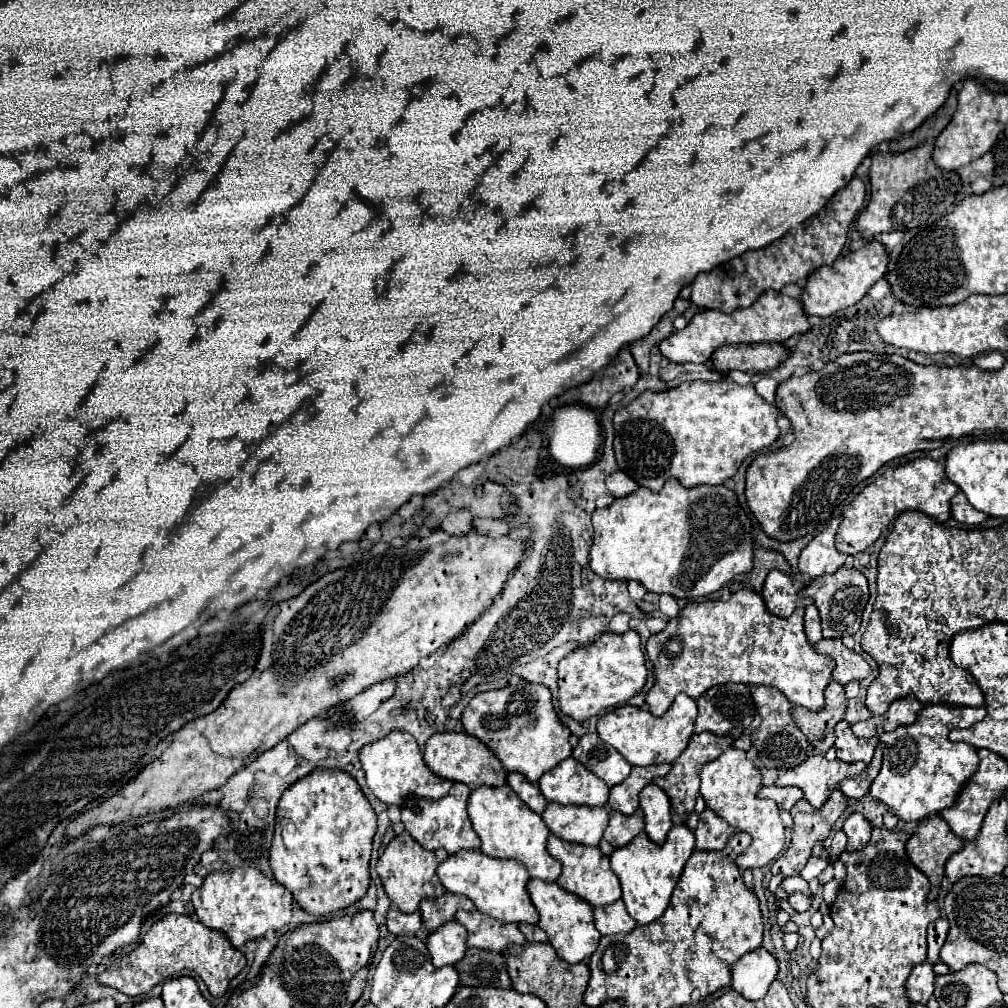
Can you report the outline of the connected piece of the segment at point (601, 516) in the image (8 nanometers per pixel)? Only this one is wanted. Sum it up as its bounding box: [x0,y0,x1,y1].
[590,479,758,601]

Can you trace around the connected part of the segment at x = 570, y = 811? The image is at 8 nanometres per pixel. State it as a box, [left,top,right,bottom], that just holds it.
[542,803,608,847]

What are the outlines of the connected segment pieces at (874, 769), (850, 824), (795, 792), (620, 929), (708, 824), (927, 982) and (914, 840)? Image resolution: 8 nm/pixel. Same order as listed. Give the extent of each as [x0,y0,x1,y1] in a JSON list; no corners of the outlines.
[[840,749,882,799],[842,813,872,851],[759,785,803,811],[594,901,636,935],[694,807,734,851],[906,963,934,1005],[906,815,964,899]]

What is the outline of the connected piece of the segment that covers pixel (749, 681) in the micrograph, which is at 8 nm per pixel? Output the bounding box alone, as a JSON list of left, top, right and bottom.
[646,589,834,717]

